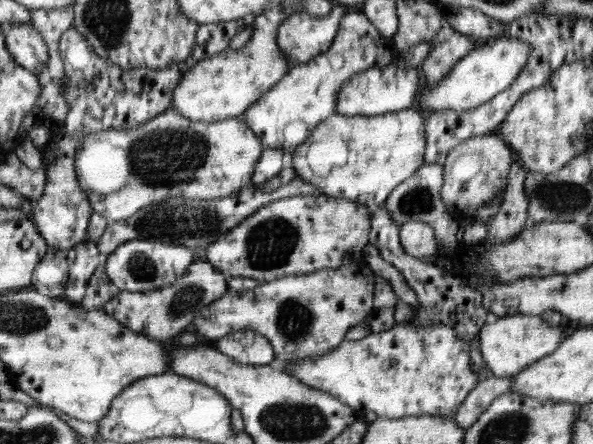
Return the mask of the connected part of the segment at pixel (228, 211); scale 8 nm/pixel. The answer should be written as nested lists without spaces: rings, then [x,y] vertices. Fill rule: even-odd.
[[[294,177],[288,184],[272,192],[258,192],[254,189],[249,185],[244,187],[240,193],[222,199],[184,200],[172,197],[156,205],[146,206],[137,210],[126,220],[109,222],[97,247],[104,256],[107,256],[125,242],[147,237],[152,241],[167,241],[176,245],[185,245],[186,248],[193,249],[203,258],[209,244],[226,236],[230,230],[262,206],[287,197],[323,195],[319,187],[302,180],[300,177]]]

